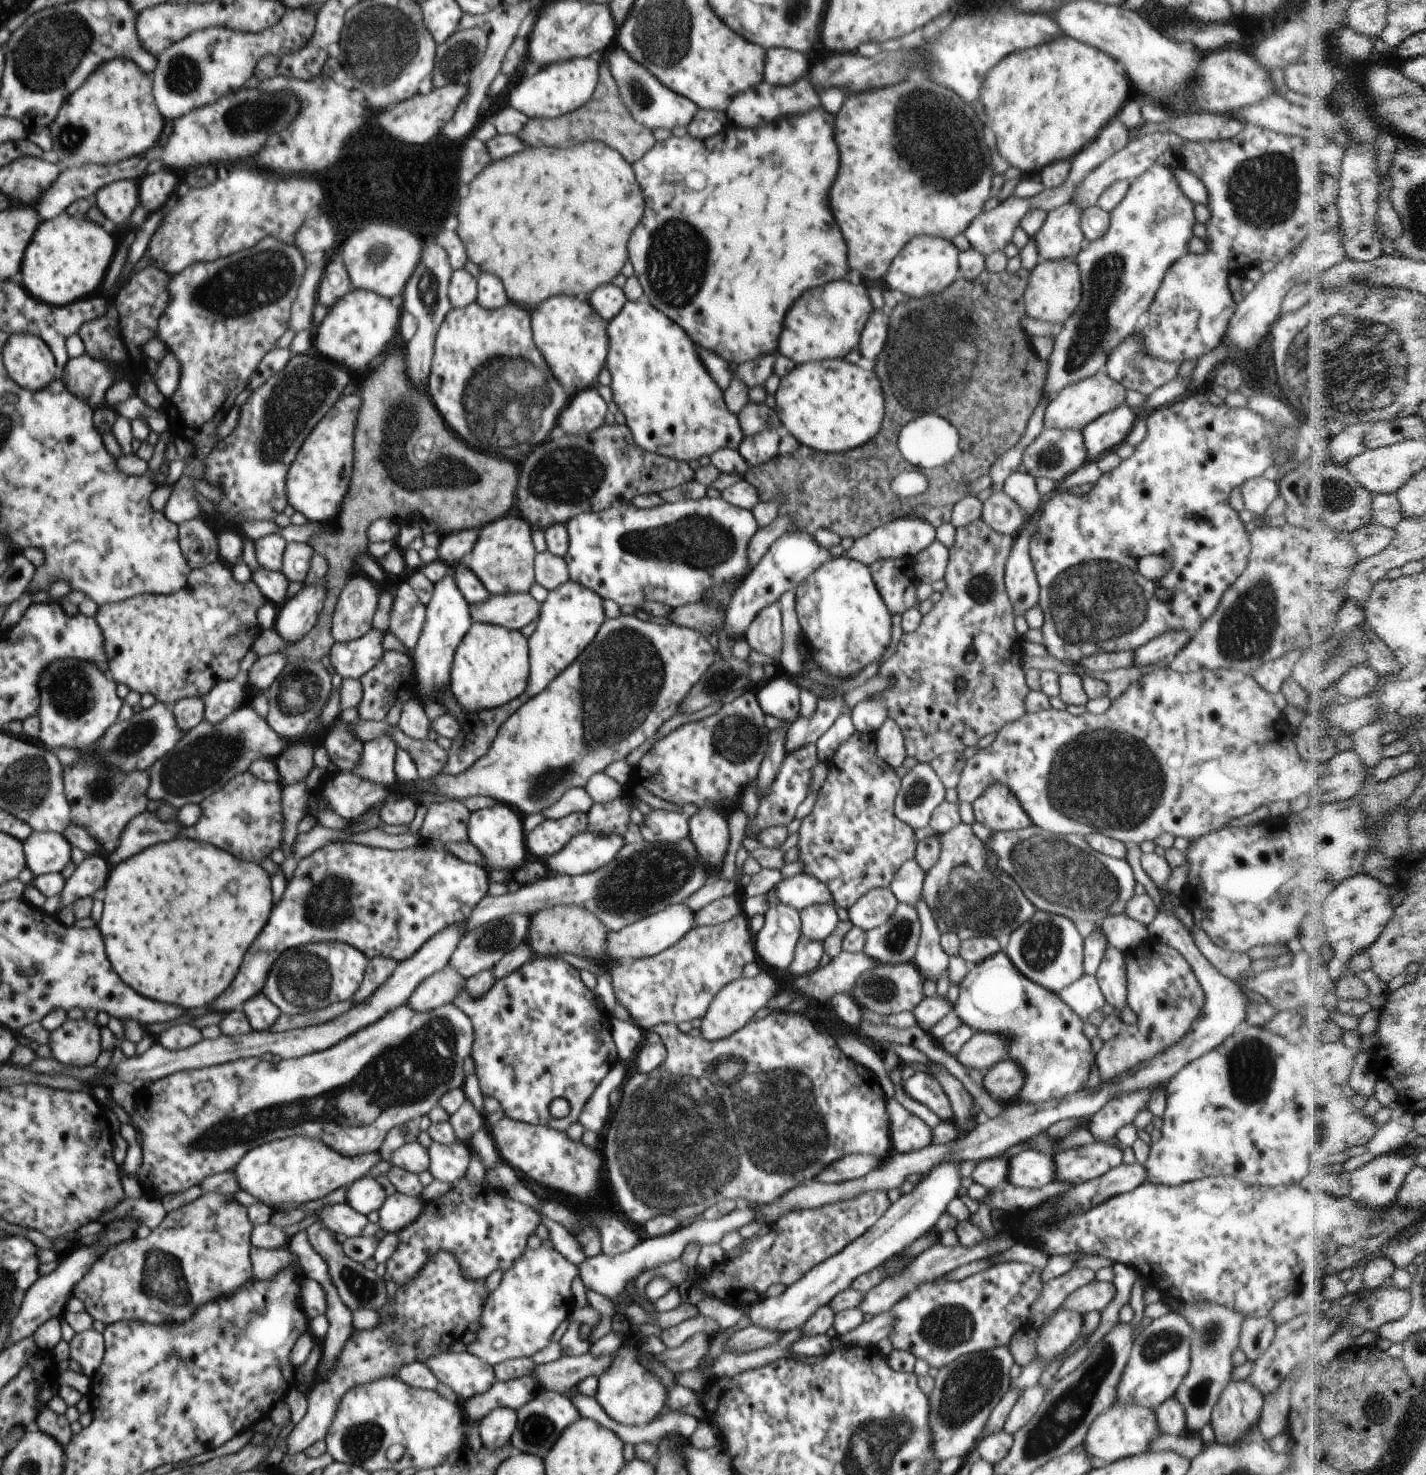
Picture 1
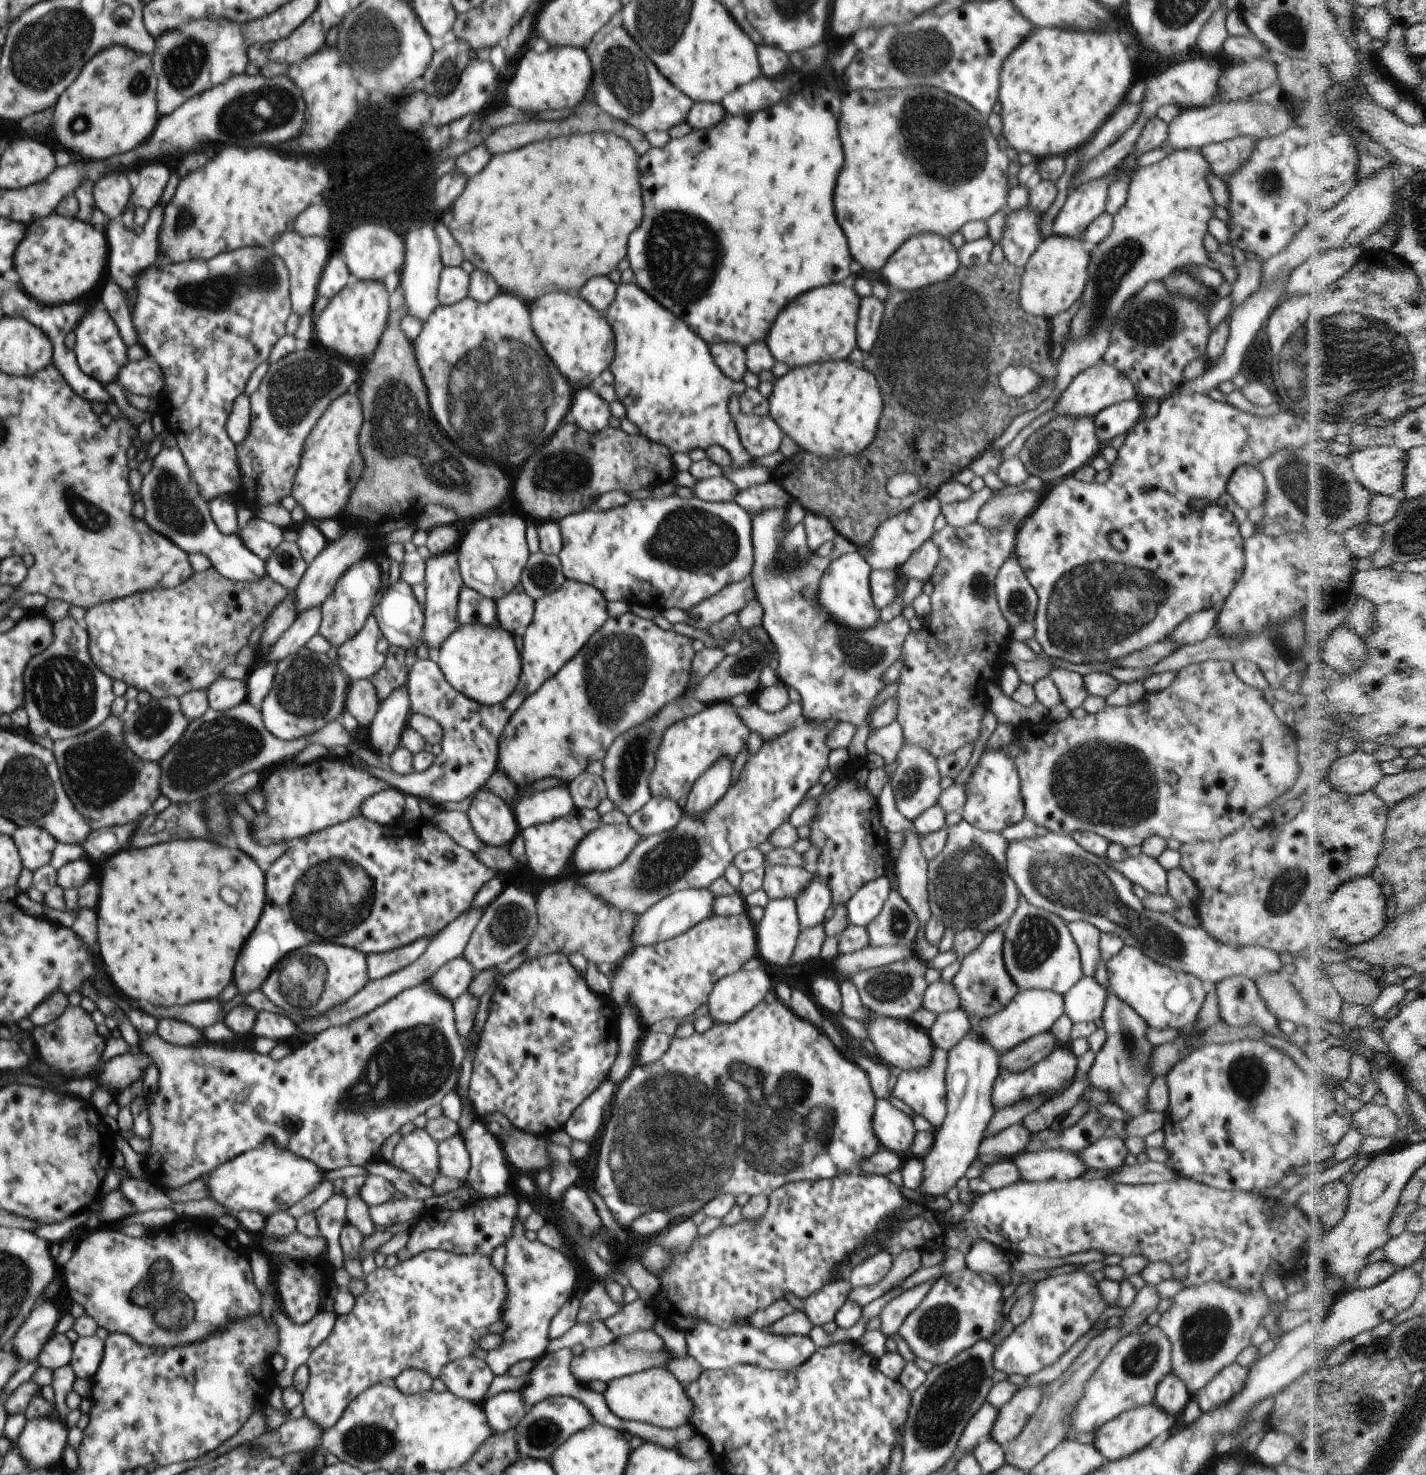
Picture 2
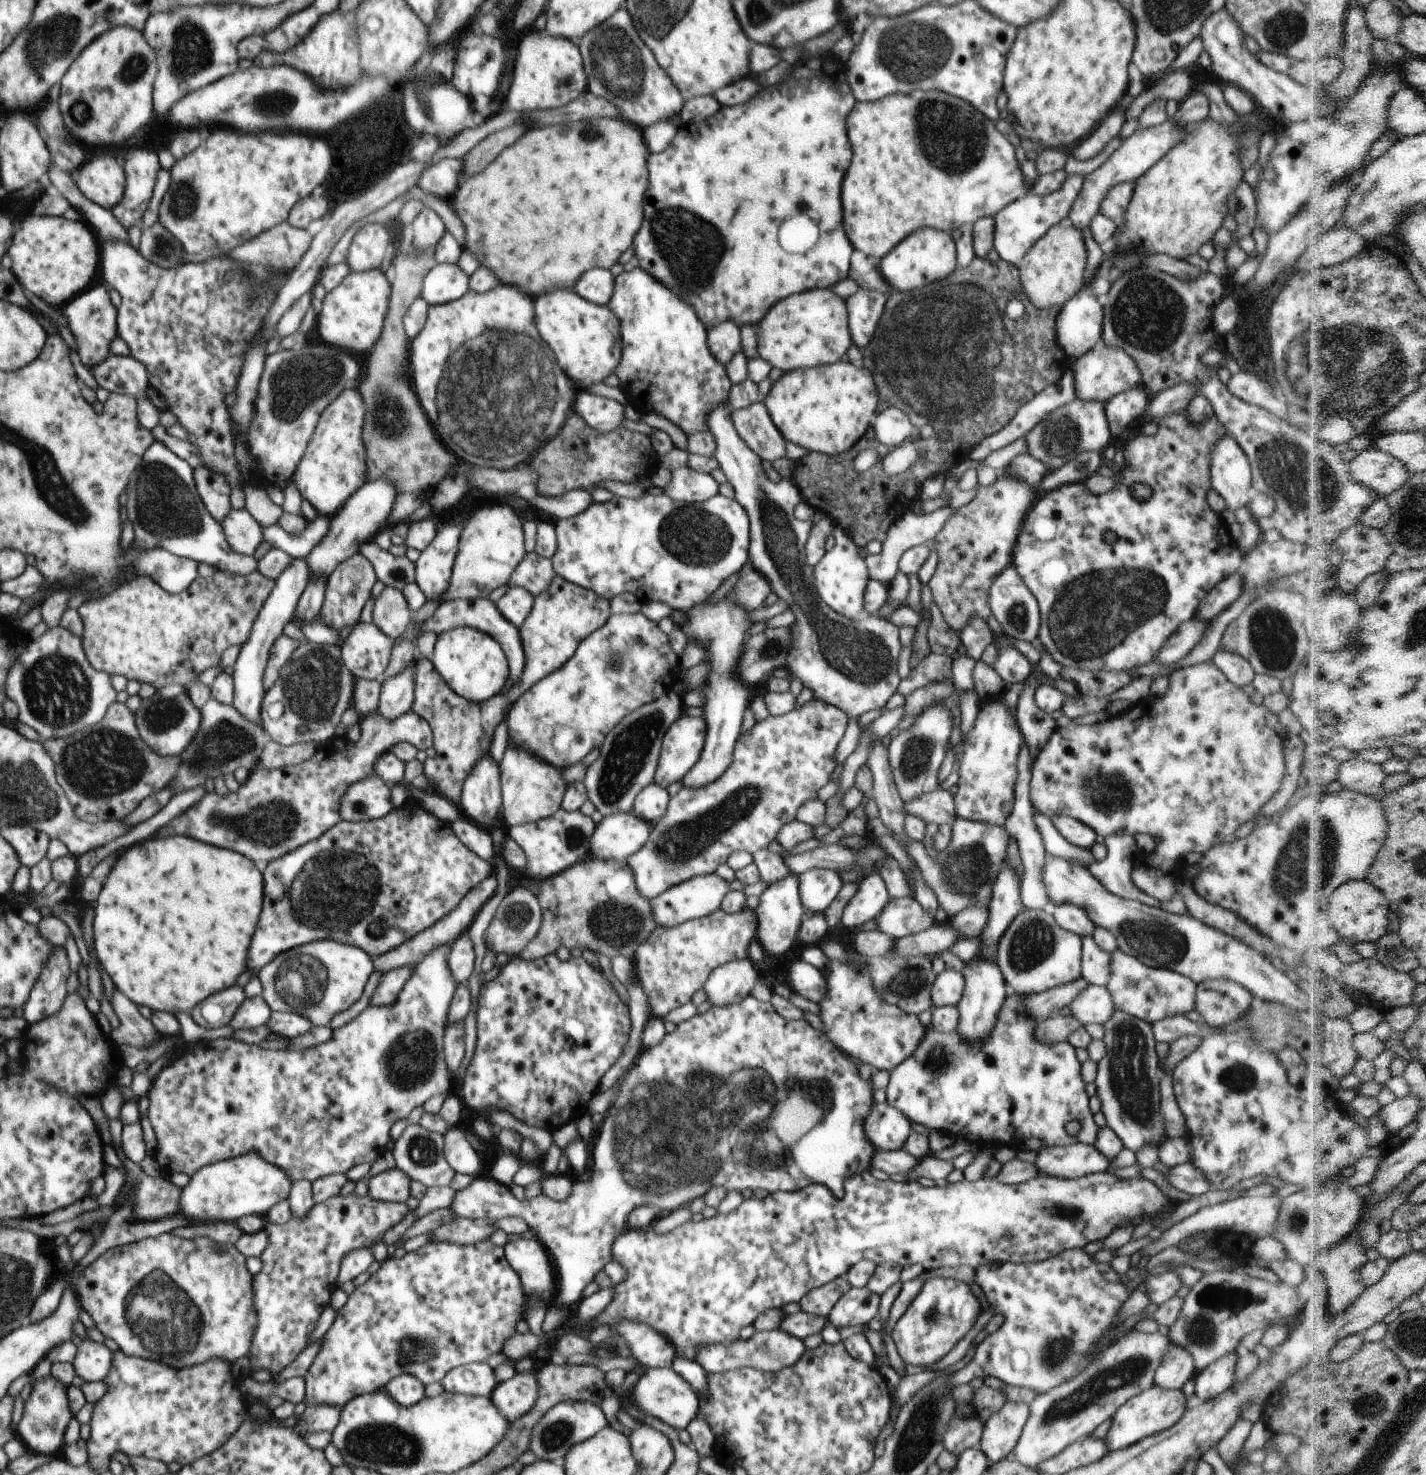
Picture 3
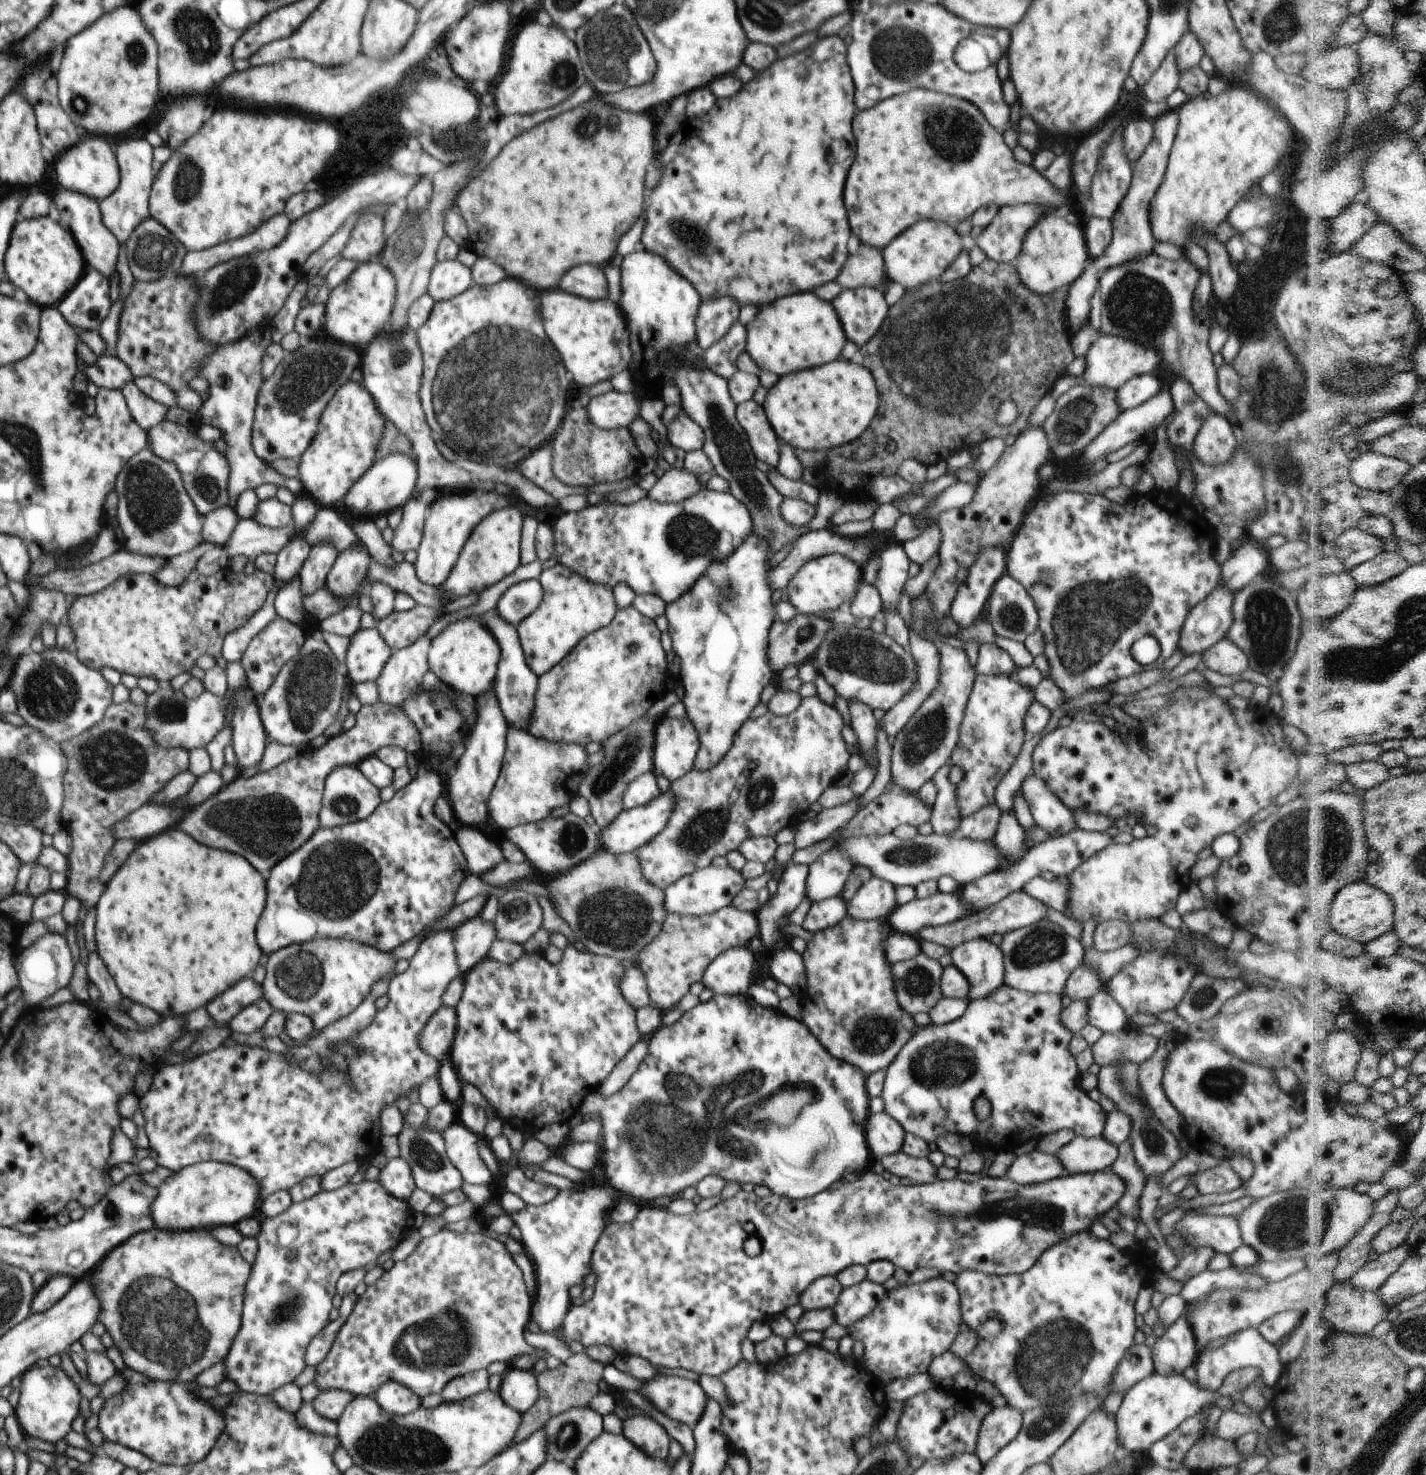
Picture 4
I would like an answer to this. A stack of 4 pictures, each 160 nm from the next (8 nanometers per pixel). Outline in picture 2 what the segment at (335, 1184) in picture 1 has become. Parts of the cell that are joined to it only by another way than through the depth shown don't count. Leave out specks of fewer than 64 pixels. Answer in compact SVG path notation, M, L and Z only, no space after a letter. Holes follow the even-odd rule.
M266 1142L260 1148L244 1152L218 1166L205 1180L210 1198L227 1209L228 1214L235 1216L242 1210L250 1210L268 1218L276 1212L288 1211L304 1196L316 1190L316 1186L325 1180L324 1173L314 1162Z

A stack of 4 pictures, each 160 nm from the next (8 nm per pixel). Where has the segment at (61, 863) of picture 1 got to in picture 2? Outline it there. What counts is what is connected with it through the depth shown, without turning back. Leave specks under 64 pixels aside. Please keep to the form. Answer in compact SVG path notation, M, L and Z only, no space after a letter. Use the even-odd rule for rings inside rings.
M37 825L18 827L11 838L16 842L16 846L19 846L24 868L34 873L40 866L50 862L56 840L43 827Z

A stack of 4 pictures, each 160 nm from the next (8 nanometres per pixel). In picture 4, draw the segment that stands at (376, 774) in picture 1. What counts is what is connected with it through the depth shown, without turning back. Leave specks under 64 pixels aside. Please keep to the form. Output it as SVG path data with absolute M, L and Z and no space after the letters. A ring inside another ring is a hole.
M424 635L410 646L393 651L375 682L380 701L401 707L416 694L424 674L429 670L427 654L430 643L430 638Z

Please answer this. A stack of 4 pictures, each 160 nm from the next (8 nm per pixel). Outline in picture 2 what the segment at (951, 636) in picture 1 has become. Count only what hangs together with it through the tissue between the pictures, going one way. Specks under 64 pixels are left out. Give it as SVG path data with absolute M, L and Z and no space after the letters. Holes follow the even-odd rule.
M980 522L968 527L944 528L930 538L940 552L940 560L930 578L934 593L930 596L930 620L920 630L912 630L903 645L902 670L898 679L897 722L902 728L904 743L916 744L937 758L948 756L964 744L974 744L980 738L980 724L988 708L985 687L988 682L998 682L1005 668L1004 656L1013 642L995 592L995 579L1002 564L1012 556L1016 547L1019 526L1004 522L998 528L986 528Z

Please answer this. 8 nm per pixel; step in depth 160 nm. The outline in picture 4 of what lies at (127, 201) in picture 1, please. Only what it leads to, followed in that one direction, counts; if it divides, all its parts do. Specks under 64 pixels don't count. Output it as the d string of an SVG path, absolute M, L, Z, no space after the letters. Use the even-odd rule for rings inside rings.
M88 138L80 140L77 145L64 151L53 164L56 180L67 191L77 192L98 202L108 198L120 184L119 164L111 144L104 138Z

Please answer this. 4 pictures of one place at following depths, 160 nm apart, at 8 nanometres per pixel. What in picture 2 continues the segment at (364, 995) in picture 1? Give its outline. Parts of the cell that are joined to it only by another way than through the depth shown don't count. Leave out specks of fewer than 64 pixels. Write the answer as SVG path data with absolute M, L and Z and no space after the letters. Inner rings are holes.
M418 938L416 942L389 952L371 953L367 956L369 980L391 976L402 968L413 964L428 948L432 938Z

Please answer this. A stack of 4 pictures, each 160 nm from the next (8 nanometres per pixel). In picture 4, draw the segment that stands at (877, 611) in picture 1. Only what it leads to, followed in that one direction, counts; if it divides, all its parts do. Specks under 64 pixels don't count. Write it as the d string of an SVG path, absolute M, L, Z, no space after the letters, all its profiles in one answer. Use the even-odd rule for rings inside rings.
M832 553L809 560L801 566L790 579L787 589L789 602L800 615L813 615L816 612L847 608L856 596L866 572L852 559Z

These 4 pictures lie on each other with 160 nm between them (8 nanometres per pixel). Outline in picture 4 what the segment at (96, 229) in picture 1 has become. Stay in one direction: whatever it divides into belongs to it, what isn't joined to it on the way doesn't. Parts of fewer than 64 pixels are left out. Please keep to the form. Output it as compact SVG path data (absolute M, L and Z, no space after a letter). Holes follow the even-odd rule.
M50 217L18 221L12 229L5 254L5 274L16 288L22 288L32 302L54 307L76 286L87 269L80 246L72 233Z

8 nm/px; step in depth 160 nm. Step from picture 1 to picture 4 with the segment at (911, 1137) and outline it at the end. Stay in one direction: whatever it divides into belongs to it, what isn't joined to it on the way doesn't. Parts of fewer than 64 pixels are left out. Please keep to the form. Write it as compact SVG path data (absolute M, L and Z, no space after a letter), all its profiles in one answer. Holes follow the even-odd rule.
M886 1111L869 1113L865 1137L872 1161L902 1151L906 1135L905 1128Z

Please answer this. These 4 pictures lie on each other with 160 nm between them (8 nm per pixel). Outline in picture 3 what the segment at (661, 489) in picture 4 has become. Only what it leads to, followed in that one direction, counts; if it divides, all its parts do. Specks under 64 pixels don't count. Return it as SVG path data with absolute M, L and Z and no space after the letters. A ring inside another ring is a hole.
M688 465L672 472L670 483L664 488L672 500L694 504L719 494L720 485L711 473L699 473Z

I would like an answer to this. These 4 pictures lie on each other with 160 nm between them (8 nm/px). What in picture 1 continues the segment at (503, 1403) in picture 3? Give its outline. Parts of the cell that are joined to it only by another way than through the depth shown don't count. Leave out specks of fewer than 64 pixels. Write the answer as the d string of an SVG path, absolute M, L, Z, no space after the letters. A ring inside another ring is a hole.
M501 1407L490 1412L479 1422L483 1447L492 1451L510 1444L517 1423L517 1412L514 1410Z

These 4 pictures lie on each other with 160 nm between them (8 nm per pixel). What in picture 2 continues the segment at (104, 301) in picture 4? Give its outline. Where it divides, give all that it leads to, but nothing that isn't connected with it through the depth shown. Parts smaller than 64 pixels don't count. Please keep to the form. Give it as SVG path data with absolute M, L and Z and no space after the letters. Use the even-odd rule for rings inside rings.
M100 301L88 306L88 312L80 320L80 324L74 328L74 334L76 344L74 344L73 352L79 368L87 376L94 378L102 385L116 382L118 370L122 370L122 366L126 366L126 362L128 362L128 348L123 342L114 320L112 320Z

